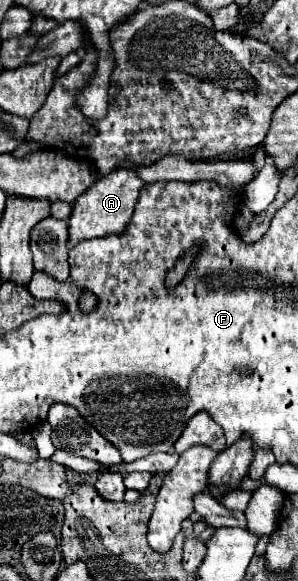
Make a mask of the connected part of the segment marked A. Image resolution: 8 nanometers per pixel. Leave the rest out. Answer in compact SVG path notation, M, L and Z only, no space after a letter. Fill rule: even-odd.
M115 170L109 176L101 176L89 190L85 190L85 194L81 194L81 198L77 198L77 202L73 202L69 218L69 248L83 240L125 232L125 226L131 220L141 188L143 184L139 176L135 176L135 172L129 170Z

